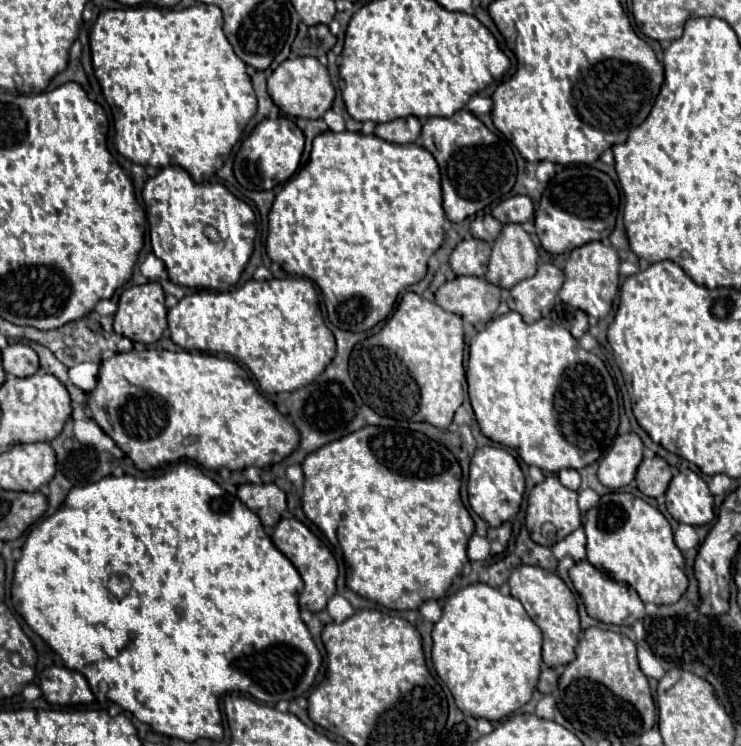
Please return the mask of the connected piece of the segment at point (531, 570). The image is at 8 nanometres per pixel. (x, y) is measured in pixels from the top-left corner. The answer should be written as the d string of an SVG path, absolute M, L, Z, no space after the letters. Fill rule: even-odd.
M517 566L509 576L509 588L511 596L523 604L529 618L543 632L543 662L549 668L559 668L569 664L575 658L575 646L581 626L579 626L577 602L571 590L565 586L565 582L557 574L551 574L549 570L537 566Z

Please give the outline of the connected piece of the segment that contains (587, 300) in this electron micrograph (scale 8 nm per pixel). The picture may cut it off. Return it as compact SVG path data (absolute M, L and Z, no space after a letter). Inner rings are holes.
M589 242L571 250L569 260L563 268L565 282L563 282L563 288L559 290L559 298L569 306L583 310L589 316L605 318L619 290L619 262L621 260L615 248L607 246L605 242Z

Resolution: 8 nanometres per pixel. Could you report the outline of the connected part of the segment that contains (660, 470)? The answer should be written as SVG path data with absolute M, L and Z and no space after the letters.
M655 456L655 458L645 458L641 462L641 466L637 468L637 488L645 494L645 496L651 496L651 498L657 498L657 496L663 496L669 482L671 482L671 468L669 464Z

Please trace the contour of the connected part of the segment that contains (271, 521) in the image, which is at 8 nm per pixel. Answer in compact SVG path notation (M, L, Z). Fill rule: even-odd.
M241 484L237 490L237 498L259 516L265 530L275 528L287 510L285 492L275 484Z

